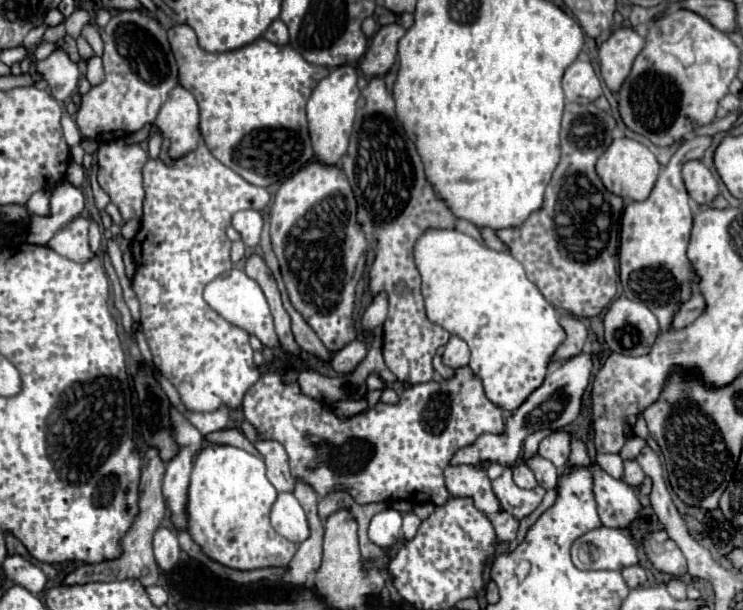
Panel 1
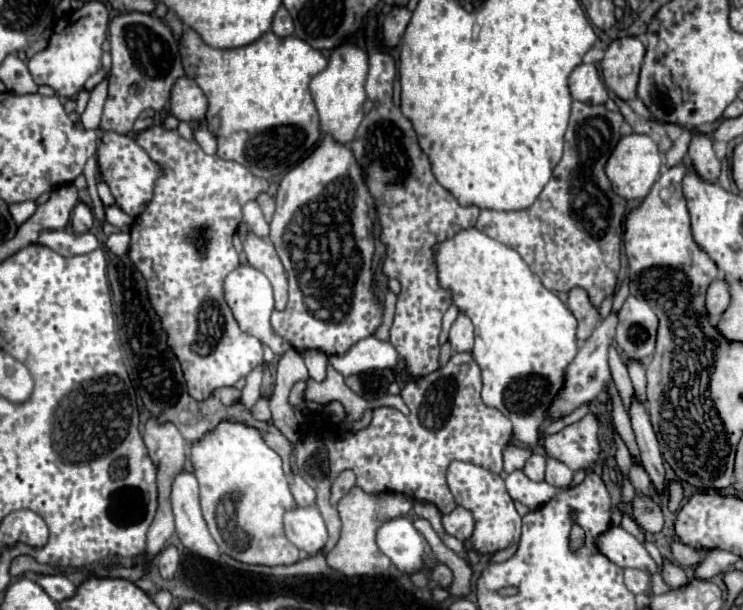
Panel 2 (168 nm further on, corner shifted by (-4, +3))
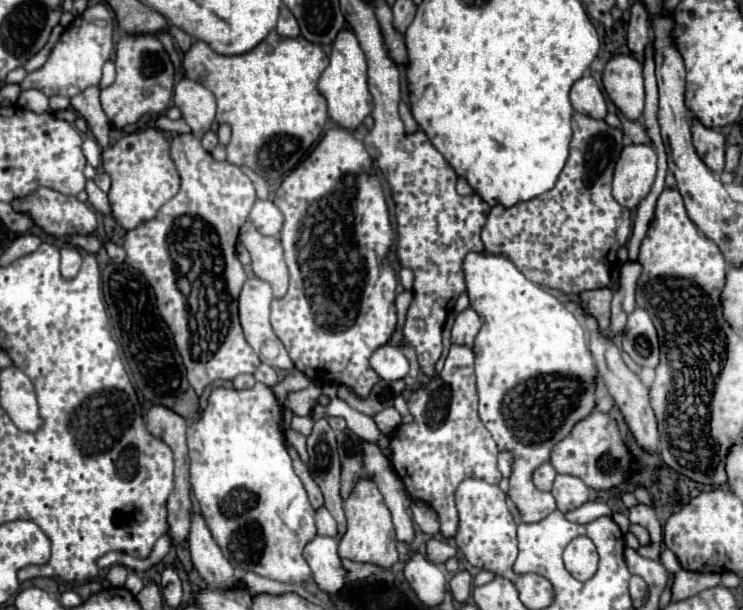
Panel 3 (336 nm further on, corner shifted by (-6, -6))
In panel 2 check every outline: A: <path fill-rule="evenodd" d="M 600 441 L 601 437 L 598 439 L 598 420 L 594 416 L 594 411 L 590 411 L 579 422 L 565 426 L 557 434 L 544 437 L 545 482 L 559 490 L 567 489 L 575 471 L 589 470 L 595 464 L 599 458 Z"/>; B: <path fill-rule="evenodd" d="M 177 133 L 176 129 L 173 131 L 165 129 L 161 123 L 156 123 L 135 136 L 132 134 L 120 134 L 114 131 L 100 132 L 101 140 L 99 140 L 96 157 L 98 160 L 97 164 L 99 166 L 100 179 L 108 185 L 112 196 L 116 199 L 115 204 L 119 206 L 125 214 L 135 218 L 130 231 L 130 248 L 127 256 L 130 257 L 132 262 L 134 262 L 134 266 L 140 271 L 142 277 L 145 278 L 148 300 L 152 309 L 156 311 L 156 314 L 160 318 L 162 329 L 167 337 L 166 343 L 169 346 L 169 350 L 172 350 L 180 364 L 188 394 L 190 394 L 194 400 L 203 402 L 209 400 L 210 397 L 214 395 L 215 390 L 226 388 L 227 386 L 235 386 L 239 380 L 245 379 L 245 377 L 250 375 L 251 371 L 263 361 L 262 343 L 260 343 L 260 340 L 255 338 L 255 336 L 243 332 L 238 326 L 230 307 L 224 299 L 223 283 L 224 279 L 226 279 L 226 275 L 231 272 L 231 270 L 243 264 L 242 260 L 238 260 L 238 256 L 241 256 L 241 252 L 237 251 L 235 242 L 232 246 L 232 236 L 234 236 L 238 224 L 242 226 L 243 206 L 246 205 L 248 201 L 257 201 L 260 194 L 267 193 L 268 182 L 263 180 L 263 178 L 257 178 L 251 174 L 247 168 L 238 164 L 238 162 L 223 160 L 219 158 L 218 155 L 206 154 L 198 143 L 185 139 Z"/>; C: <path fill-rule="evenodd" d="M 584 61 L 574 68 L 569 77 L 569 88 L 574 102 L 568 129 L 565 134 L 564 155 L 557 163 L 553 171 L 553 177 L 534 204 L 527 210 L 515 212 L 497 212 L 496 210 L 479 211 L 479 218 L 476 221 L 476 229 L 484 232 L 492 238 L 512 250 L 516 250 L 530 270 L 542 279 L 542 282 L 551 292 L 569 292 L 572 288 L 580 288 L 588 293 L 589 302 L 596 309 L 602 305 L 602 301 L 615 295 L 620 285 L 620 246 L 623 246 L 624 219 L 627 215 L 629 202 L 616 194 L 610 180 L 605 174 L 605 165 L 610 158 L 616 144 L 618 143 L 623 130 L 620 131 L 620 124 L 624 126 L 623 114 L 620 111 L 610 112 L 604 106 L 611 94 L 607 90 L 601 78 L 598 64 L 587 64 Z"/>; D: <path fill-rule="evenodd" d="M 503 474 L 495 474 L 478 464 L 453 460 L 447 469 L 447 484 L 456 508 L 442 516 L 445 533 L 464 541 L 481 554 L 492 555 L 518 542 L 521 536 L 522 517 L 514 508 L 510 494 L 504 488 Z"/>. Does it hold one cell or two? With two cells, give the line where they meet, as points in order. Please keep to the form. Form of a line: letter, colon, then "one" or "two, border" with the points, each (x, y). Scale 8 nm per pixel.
A: two, border (546, 455), (558, 459), (574, 471)
B: two, border (134, 136), (135, 141), (161, 170), (161, 173), (154, 180), (151, 198), (135, 219)
C: two, border (575, 101), (589, 103), (603, 105)
D: two, border (456, 505), (465, 507), (474, 518), (473, 531), (467, 541), (468, 543)

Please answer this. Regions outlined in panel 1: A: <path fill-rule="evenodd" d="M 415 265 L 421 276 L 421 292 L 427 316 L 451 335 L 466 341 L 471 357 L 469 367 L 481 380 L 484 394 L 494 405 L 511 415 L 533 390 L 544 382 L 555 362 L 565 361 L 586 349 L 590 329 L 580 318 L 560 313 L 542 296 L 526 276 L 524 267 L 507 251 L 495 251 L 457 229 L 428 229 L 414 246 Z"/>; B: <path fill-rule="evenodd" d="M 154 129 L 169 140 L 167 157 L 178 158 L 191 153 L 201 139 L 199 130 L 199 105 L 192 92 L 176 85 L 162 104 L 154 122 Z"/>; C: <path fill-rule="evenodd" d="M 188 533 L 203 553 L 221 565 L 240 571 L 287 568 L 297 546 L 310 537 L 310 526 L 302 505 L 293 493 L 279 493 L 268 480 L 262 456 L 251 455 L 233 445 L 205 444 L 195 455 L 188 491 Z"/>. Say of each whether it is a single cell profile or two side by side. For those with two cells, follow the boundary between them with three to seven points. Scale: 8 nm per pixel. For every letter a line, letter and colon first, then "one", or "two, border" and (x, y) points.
A: two, border (561, 314), (558, 317), (558, 322), (564, 330), (565, 336), (552, 355), (554, 362)
B: one
C: two, border (279, 493), (270, 509), (270, 524), (280, 534), (297, 545)

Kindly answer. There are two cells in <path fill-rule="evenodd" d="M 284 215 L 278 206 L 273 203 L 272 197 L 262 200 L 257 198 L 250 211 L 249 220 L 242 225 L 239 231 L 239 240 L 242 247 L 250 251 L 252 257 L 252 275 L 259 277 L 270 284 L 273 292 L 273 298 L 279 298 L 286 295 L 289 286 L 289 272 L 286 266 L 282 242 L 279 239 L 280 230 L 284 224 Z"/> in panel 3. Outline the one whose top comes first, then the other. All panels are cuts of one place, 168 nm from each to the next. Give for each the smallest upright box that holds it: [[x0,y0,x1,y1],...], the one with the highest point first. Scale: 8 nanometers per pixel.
[[249,197,285,238],[239,220,289,298]]

